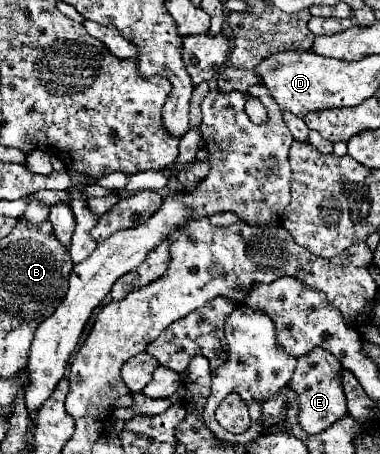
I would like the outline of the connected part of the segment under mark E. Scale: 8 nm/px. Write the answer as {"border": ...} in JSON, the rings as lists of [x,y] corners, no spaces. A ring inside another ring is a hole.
{"border":[[[321,347],[299,357],[295,375],[291,377],[289,385],[299,393],[299,423],[307,433],[311,435],[321,433],[323,429],[333,425],[337,419],[349,415],[347,397],[343,393],[343,383],[341,383],[341,371],[343,371],[343,365],[329,351]]]}

